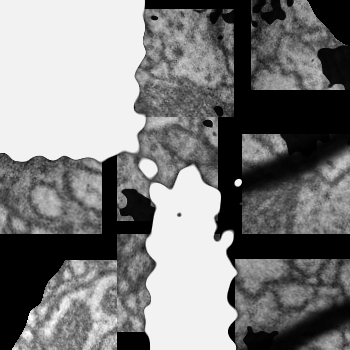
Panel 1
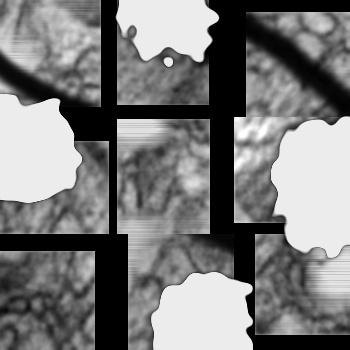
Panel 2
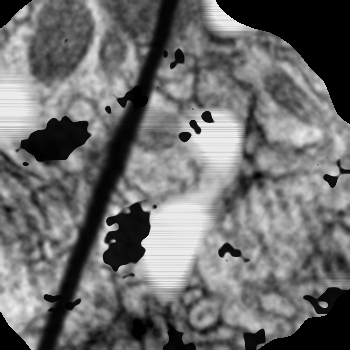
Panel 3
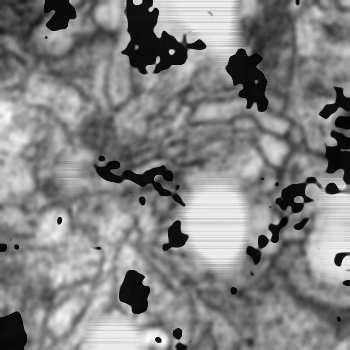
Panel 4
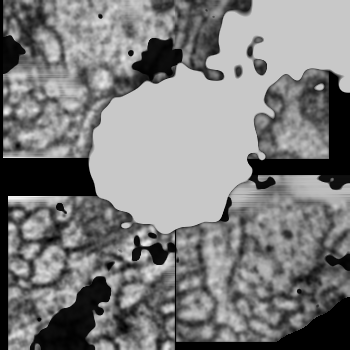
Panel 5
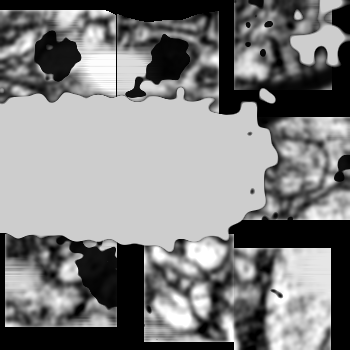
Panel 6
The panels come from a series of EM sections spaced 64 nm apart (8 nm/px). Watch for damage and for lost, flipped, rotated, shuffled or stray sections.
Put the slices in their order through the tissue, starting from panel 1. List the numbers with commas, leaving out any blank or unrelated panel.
1, 6, 2, 4, 3, 5

